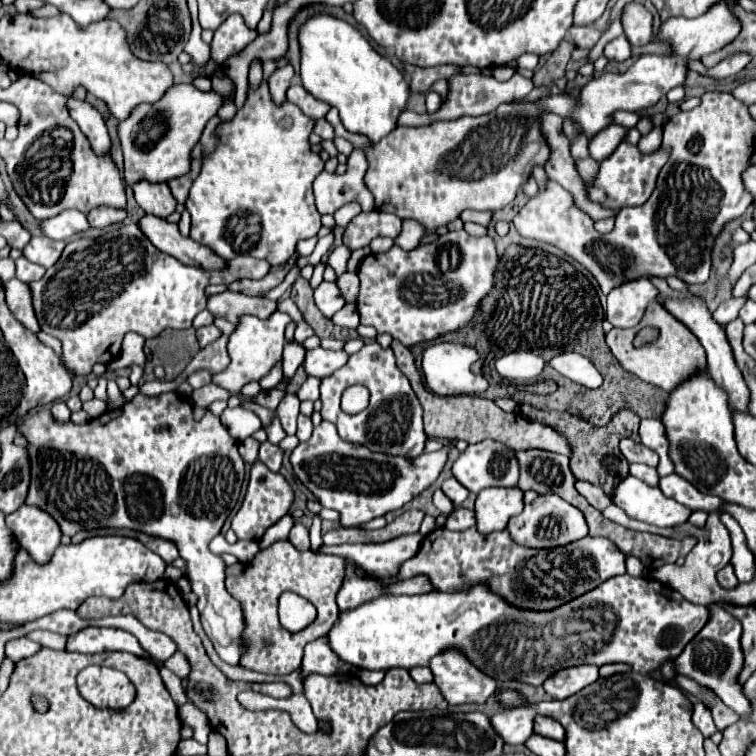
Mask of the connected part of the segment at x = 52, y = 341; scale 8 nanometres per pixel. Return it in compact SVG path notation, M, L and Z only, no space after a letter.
M40 331L37 334L38 338L40 341L42 341L43 343L46 343L47 346L52 347L52 349L54 349L54 351L56 351L56 353L58 353L58 357L60 358L60 361L63 365L63 361L62 361L62 344L60 342L59 339L57 339L56 337L52 337L50 335L46 335L43 331Z

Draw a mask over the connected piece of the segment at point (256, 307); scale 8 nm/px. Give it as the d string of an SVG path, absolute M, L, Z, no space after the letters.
M224 291L208 299L208 311L212 311L214 317L228 319L230 323L236 325L242 315L256 315L260 319L268 319L276 311L276 301Z

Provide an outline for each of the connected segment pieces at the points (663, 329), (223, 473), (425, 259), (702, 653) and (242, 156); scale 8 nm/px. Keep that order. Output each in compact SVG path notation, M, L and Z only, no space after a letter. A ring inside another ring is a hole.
M650 303L646 307L644 319L636 327L630 327L630 329L616 329L614 327L612 331L608 331L606 333L606 343L608 343L610 351L612 351L612 355L618 359L618 363L626 371L638 375L642 381L646 381L650 385L662 387L664 391L672 391L688 375L700 371L706 365L706 353L704 353L704 347L700 345L700 341L692 335L692 331L684 323L680 323L676 317L672 317L658 303ZM644 327L656 327L660 335L658 335L658 339L654 343L646 343L642 347L634 347L632 339Z
M138 393L122 409L106 411L84 425L56 421L46 405L24 417L18 425L18 433L28 441L26 451L30 457L30 489L26 503L52 515L68 537L74 537L84 529L132 529L176 543L180 557L186 561L184 573L192 591L198 595L198 611L206 635L226 663L240 663L240 657L246 651L242 639L246 627L244 613L240 603L224 587L224 559L208 549L208 543L220 533L234 509L246 473L244 461L238 453L238 441L228 435L228 429L220 419L206 413L202 421L196 423L192 419L192 405L178 393L162 393L156 397Z
M464 229L448 231L432 243L424 243L412 251L402 251L394 245L386 253L372 253L364 259L358 269L360 277L360 297L358 297L358 315L360 323L374 327L378 333L390 333L392 339L398 339L406 347L422 341L432 341L444 333L466 327L470 317L476 313L482 297L488 295L494 283L494 271L498 265L498 255L494 239L468 235Z
M710 605L708 609L712 613L710 621L692 639L692 643L686 645L682 655L674 661L674 667L680 675L686 675L686 677L694 679L696 683L712 689L722 699L722 703L726 707L730 707L734 713L738 713L740 717L748 717L752 713L752 703L742 693L742 683L738 681L742 663L744 663L744 653L740 647L740 635L742 635L740 621L718 605Z
M264 81L258 89L248 89L246 101L236 111L234 119L222 121L216 127L216 149L202 159L202 173L190 187L186 199L186 209L192 215L190 237L202 245L212 247L212 251L222 259L250 255L264 259L270 265L284 265L296 251L296 243L300 239L314 237L322 227L312 195L312 181L324 169L324 161L312 153L308 141L314 131L314 123L316 121L308 119L300 107L288 101L276 105Z

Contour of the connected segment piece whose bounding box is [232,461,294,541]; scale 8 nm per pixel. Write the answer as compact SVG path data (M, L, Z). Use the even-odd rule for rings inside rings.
M256 461L250 471L250 483L248 483L244 503L232 519L232 529L236 531L238 539L260 541L262 535L266 533L266 529L272 527L278 519L282 519L290 511L292 501L294 501L294 493L290 489L290 485L286 483L286 479L280 473L272 473L264 463Z

